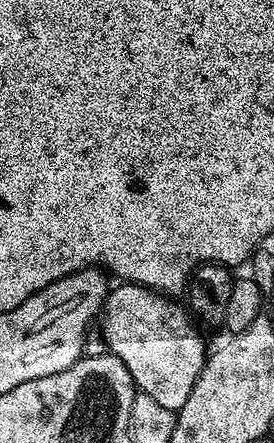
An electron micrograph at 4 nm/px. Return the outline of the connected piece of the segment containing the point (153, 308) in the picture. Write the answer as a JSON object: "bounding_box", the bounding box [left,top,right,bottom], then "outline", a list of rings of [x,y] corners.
{"bounding_box":[99,282,207,412],"outline":[[[121,282],[110,289],[99,315],[99,327],[108,346],[108,353],[114,354],[127,368],[127,372],[131,372],[133,384],[140,393],[151,396],[151,400],[156,400],[158,404],[163,404],[163,408],[174,412],[187,404],[187,396],[191,396],[191,388],[195,388],[195,380],[204,368],[207,357],[205,342],[196,330],[198,327],[191,321],[190,311],[177,302],[180,301],[149,290],[146,286]]]}

